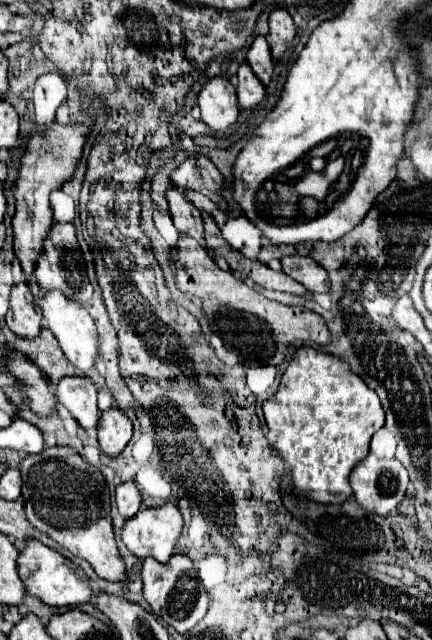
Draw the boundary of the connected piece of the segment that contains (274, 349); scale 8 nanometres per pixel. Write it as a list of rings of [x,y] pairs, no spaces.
[[[179,235],[175,251],[177,255],[175,259],[171,259],[171,263],[177,269],[175,275],[177,287],[183,293],[185,293],[185,285],[197,287],[197,297],[201,299],[201,307],[205,311],[211,331],[221,337],[227,349],[239,355],[241,365],[247,367],[281,365],[287,347],[297,339],[327,345],[329,329],[321,315],[303,307],[287,307],[265,299],[247,283],[235,279],[233,273],[219,269],[215,261],[207,255],[207,251],[199,245],[199,241],[195,241],[189,235]]]

